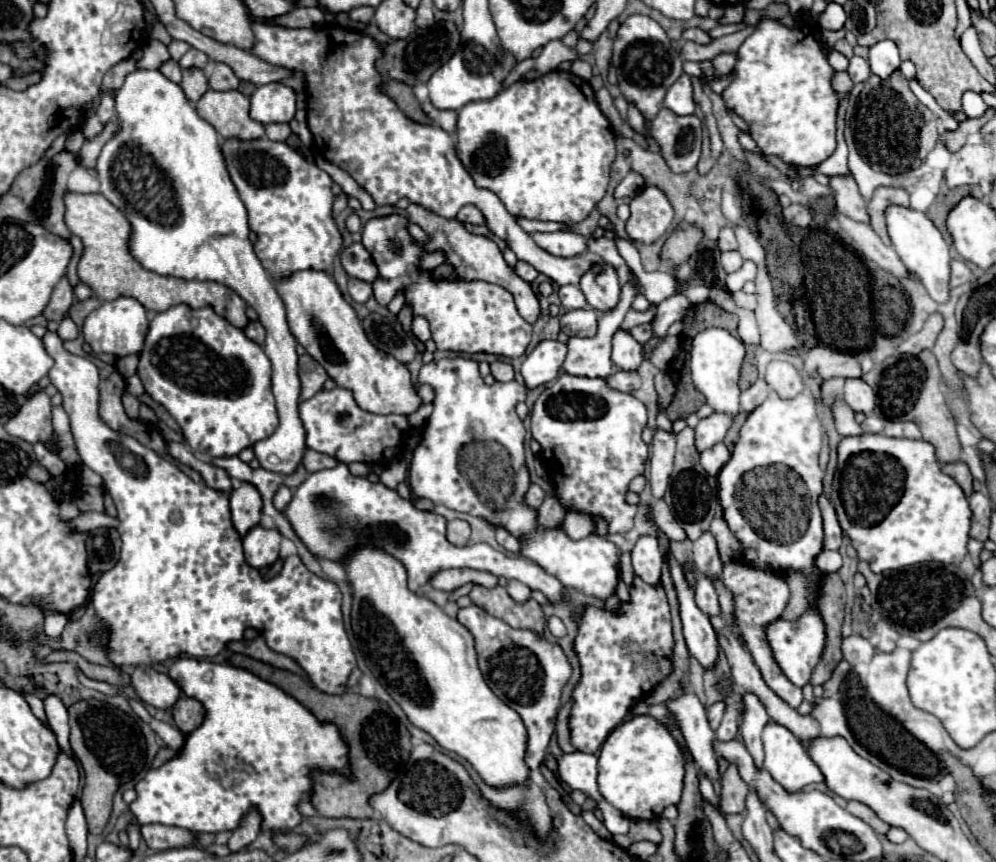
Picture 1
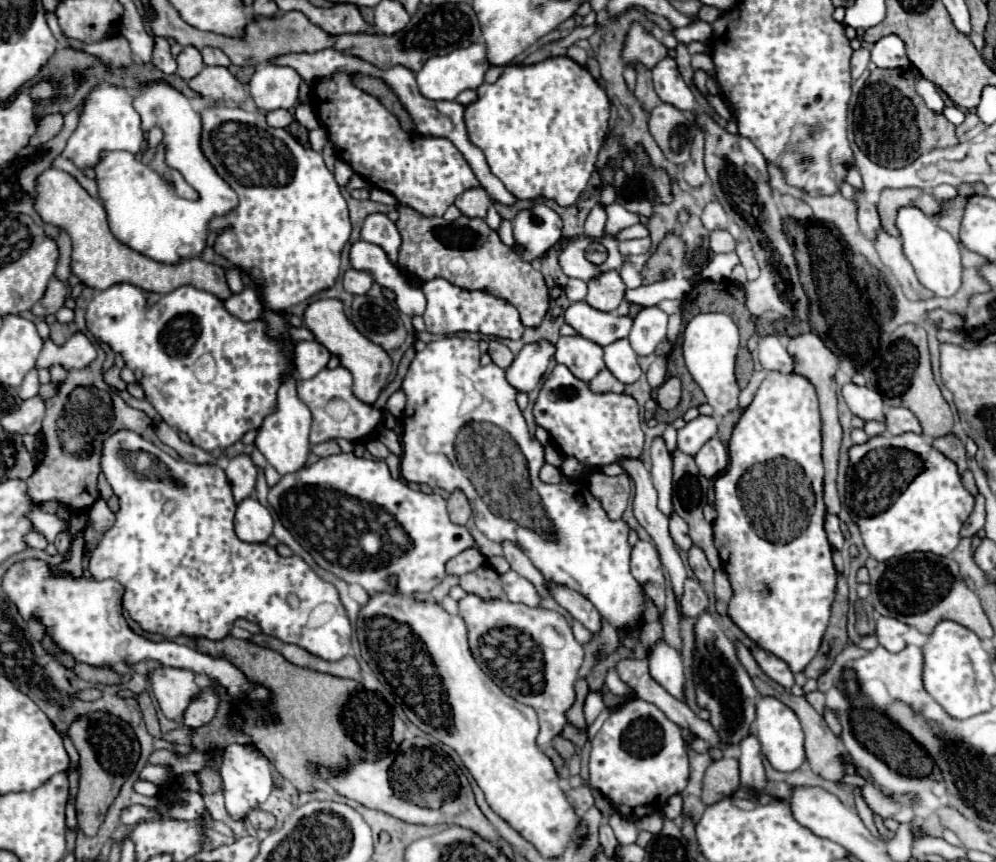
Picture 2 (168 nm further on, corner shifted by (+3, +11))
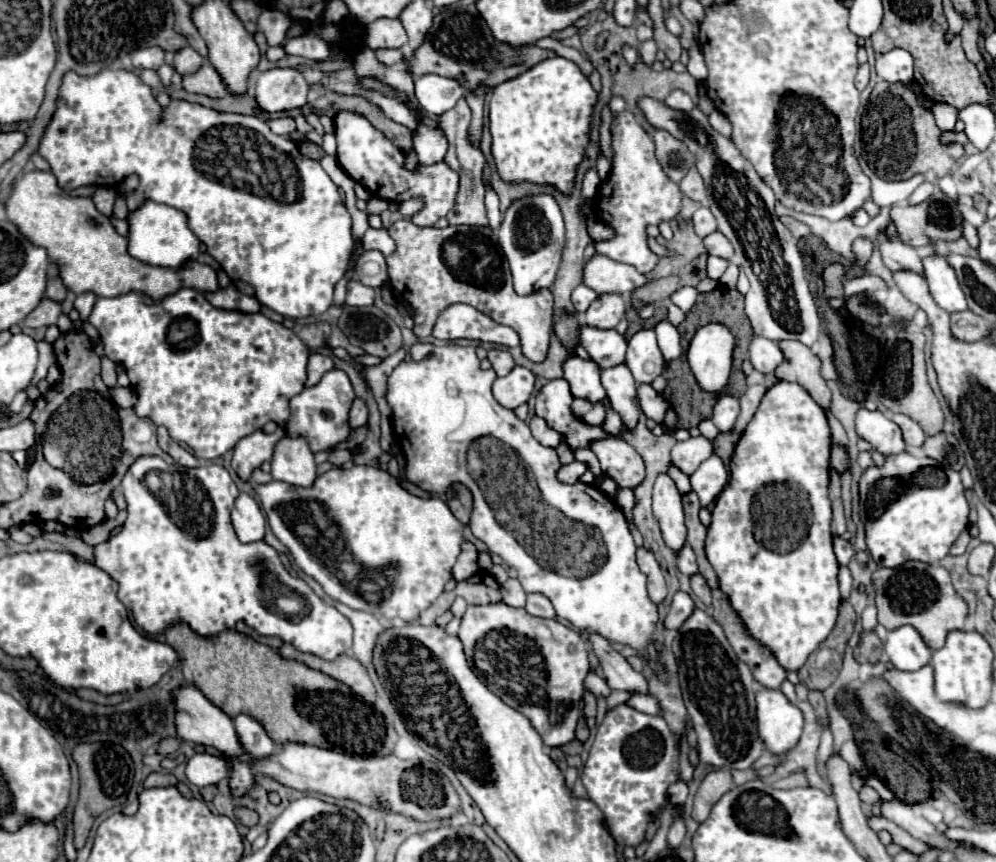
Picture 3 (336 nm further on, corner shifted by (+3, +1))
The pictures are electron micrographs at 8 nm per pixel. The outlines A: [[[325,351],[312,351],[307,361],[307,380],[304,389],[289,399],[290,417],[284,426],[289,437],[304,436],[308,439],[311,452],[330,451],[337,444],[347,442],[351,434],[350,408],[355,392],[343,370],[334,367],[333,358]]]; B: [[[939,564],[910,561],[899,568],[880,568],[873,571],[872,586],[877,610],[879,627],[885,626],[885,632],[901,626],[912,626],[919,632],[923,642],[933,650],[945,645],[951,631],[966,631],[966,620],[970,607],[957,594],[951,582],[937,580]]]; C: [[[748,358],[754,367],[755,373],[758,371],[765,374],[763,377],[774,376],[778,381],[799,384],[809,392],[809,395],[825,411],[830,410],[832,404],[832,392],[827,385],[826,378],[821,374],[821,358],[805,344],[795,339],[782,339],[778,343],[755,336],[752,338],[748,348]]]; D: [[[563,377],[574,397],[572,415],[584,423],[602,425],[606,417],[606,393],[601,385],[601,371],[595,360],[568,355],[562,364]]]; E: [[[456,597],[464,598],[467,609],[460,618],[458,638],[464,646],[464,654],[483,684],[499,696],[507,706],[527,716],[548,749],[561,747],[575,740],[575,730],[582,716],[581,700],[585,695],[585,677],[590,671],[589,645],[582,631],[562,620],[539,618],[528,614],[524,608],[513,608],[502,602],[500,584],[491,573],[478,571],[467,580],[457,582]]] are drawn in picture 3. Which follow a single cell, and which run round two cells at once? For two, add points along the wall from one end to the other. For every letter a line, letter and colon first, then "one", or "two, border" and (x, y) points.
A: two, border (334, 367), (317, 383), (304, 387)
B: one
C: two, border (778, 343), (777, 345), (783, 360), (774, 370), (773, 375)
D: two, border (574, 397), (592, 402), (604, 399)
E: two, border (501, 602), (484, 604), (468, 605)

